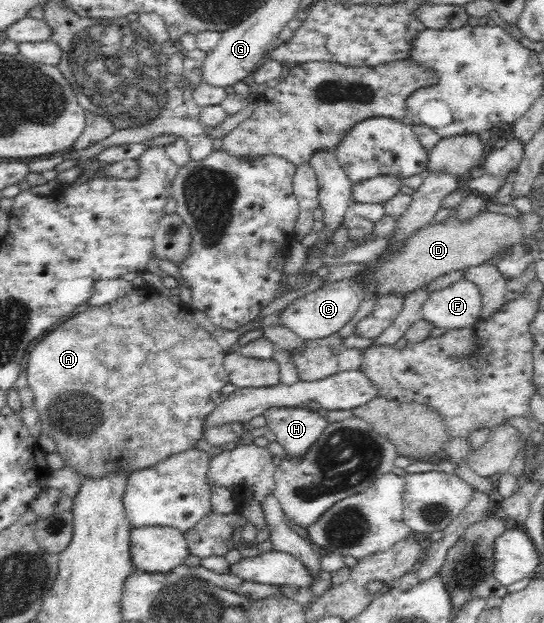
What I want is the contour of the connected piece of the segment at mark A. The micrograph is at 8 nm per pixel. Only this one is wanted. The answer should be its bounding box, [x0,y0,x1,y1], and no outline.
[25,287,229,477]

